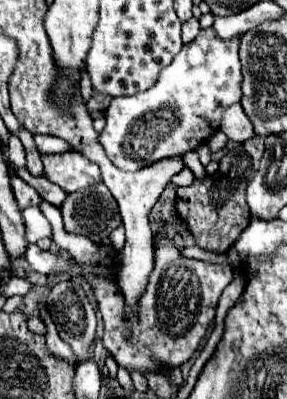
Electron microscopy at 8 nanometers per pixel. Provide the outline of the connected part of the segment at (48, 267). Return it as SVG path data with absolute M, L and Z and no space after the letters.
M29 244L27 252L25 252L27 262L31 264L33 270L51 276L51 274L63 274L69 266L69 260L63 260L55 254L51 254L49 250L41 250L37 244Z

